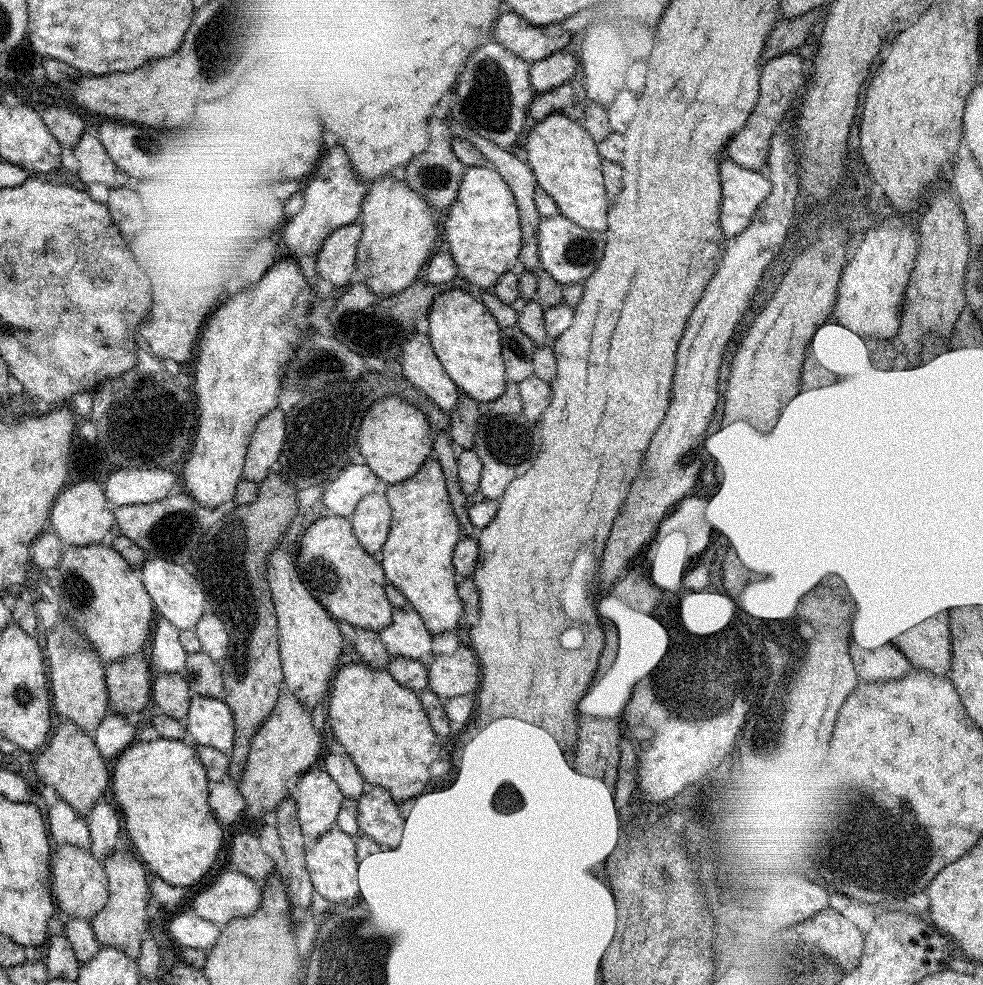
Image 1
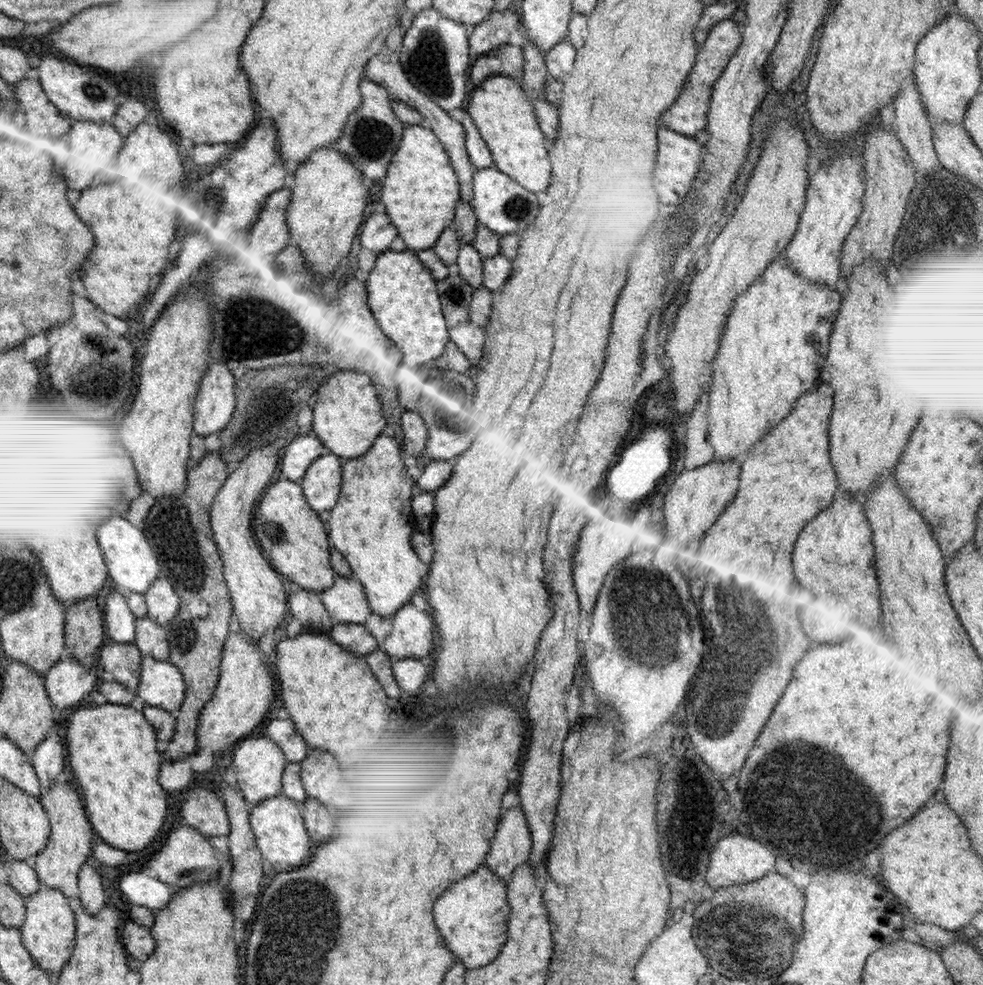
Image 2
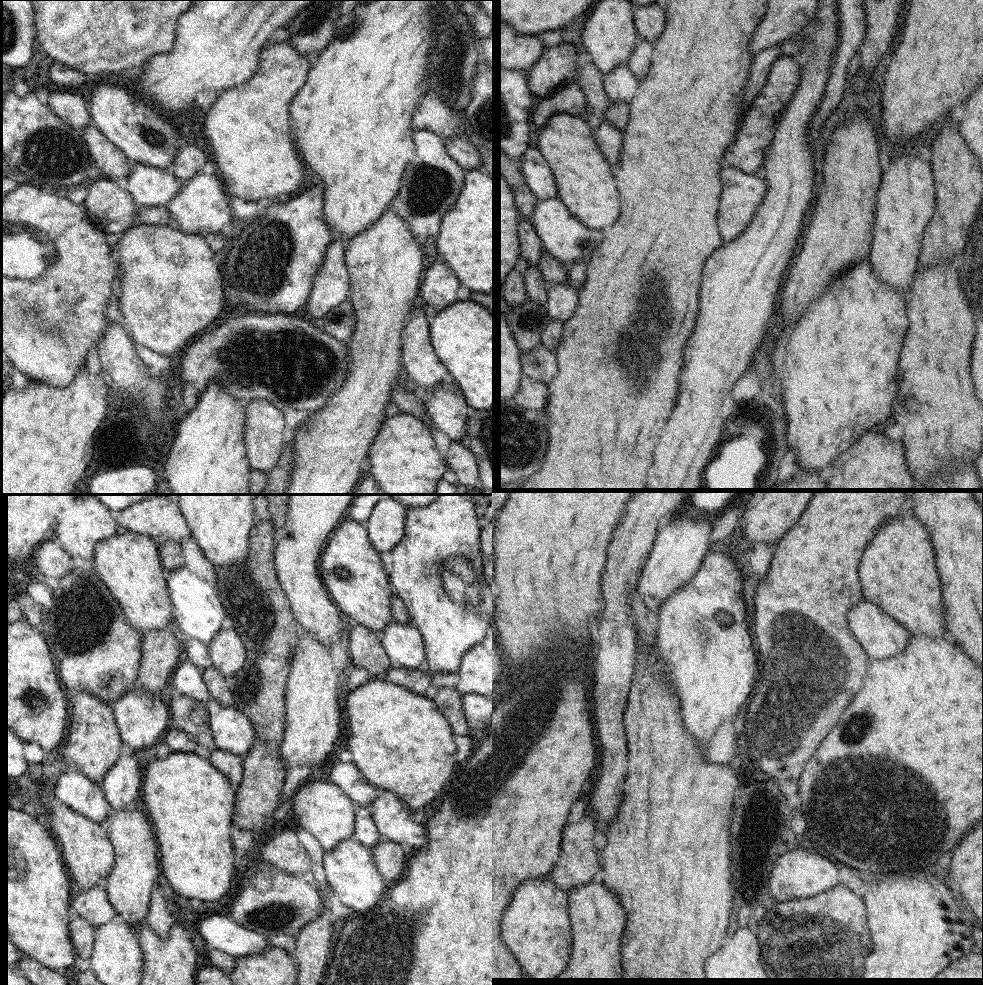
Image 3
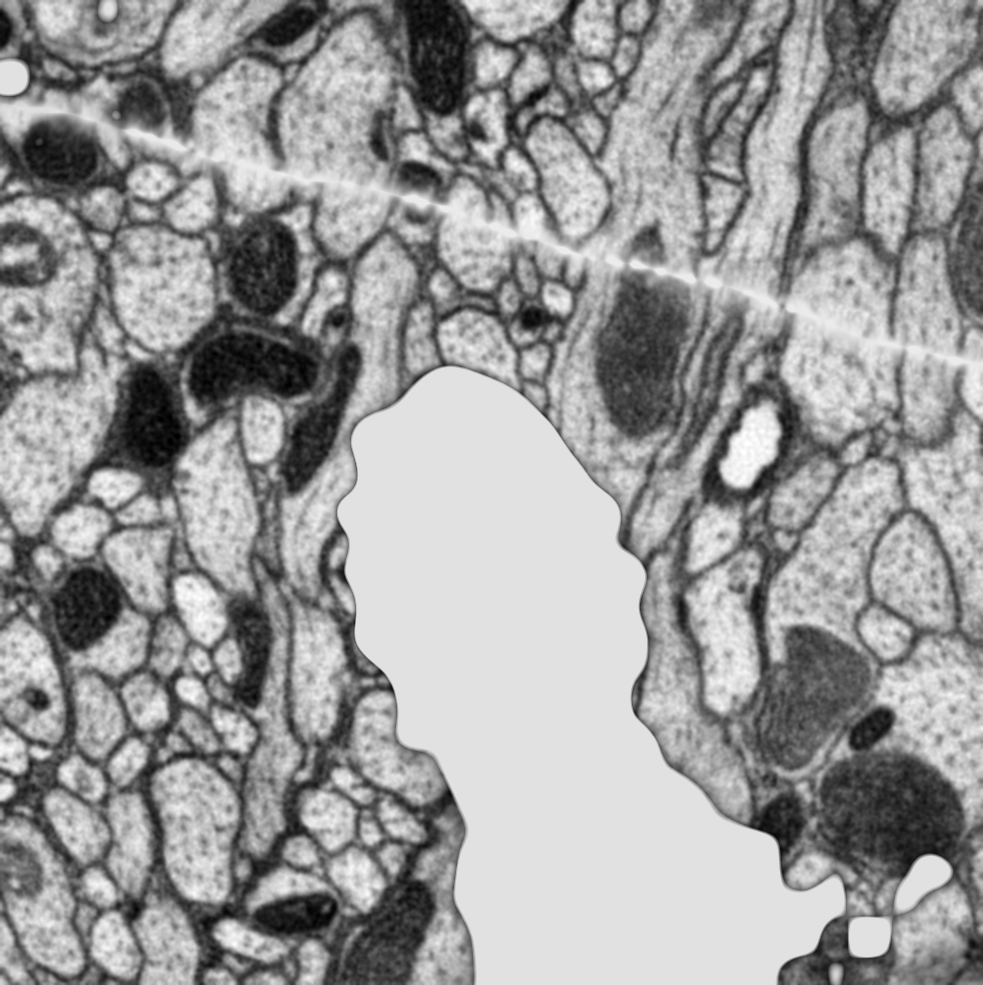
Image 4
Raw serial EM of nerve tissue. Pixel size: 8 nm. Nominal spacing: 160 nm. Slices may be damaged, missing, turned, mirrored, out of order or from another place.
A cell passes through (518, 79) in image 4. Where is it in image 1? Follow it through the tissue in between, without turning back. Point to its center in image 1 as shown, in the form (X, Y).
(559, 69)

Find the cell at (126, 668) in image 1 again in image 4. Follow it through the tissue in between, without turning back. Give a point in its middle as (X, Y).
(170, 643)

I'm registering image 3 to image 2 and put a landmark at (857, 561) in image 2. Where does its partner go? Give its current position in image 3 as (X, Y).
(922, 587)

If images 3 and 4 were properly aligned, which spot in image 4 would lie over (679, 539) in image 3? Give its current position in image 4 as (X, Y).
(688, 549)

